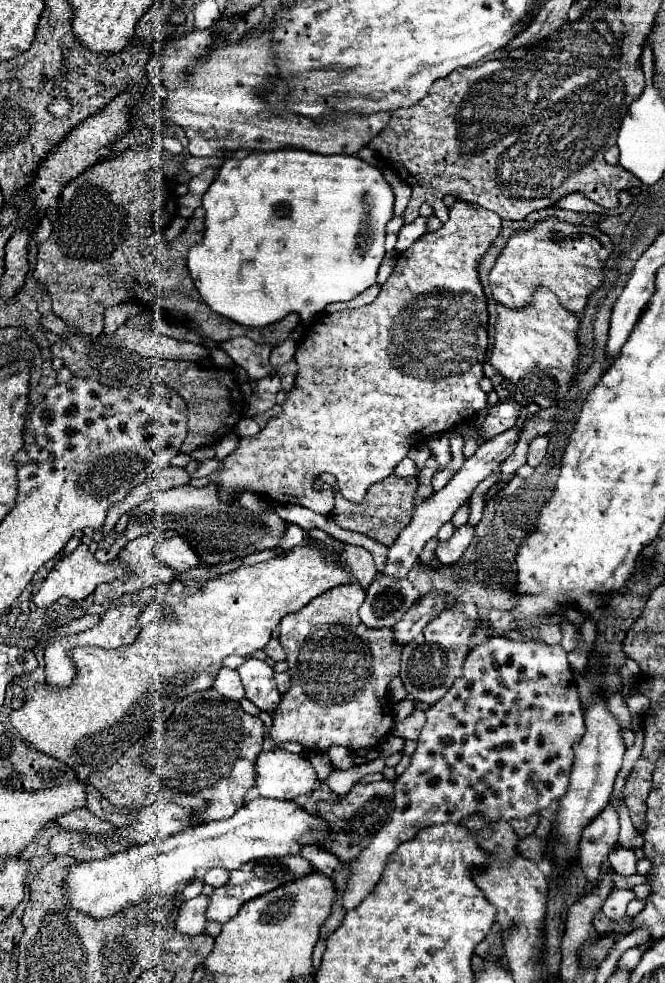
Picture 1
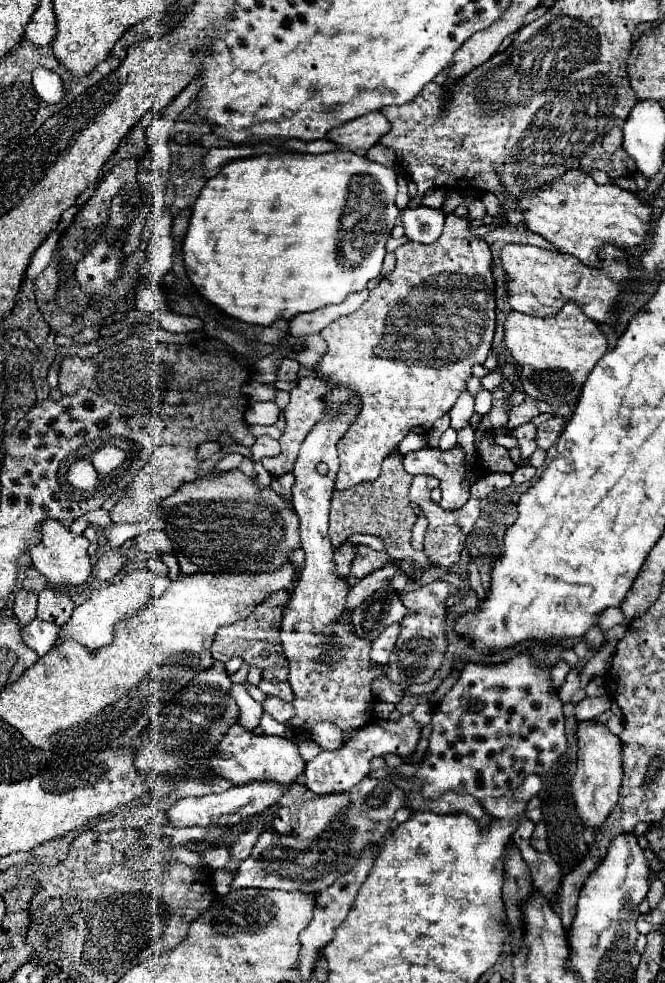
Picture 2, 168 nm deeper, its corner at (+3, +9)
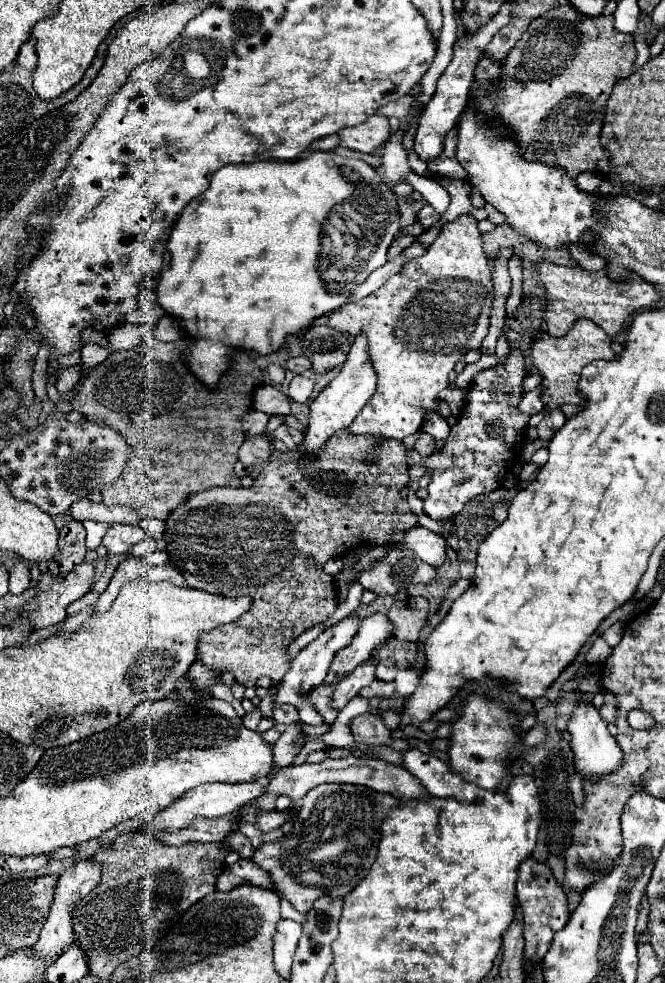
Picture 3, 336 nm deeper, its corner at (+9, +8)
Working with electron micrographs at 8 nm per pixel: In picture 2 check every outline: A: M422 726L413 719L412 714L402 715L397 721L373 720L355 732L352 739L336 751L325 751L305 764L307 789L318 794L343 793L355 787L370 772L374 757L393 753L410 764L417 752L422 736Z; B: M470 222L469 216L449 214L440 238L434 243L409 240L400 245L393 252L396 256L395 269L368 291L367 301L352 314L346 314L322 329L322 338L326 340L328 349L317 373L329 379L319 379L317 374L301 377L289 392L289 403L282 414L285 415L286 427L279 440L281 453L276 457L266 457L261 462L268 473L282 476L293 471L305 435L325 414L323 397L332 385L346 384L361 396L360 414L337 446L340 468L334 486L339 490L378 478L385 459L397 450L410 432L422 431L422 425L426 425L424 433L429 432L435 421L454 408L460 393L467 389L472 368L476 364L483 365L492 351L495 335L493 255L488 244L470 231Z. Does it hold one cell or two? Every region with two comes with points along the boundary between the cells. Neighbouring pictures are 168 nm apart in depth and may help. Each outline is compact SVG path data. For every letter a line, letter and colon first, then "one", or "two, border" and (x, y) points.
A: one
B: one

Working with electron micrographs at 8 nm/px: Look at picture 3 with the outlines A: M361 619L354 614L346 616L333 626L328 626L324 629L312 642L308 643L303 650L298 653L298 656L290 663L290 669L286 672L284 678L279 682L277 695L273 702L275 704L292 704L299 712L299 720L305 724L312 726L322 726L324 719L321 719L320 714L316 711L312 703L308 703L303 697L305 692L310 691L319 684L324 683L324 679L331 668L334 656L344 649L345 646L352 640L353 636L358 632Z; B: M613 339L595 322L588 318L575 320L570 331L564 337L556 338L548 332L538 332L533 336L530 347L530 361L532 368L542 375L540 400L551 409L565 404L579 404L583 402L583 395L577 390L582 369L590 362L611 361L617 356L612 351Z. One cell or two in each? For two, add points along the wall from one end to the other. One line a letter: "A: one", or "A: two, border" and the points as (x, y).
A: one
B: one

